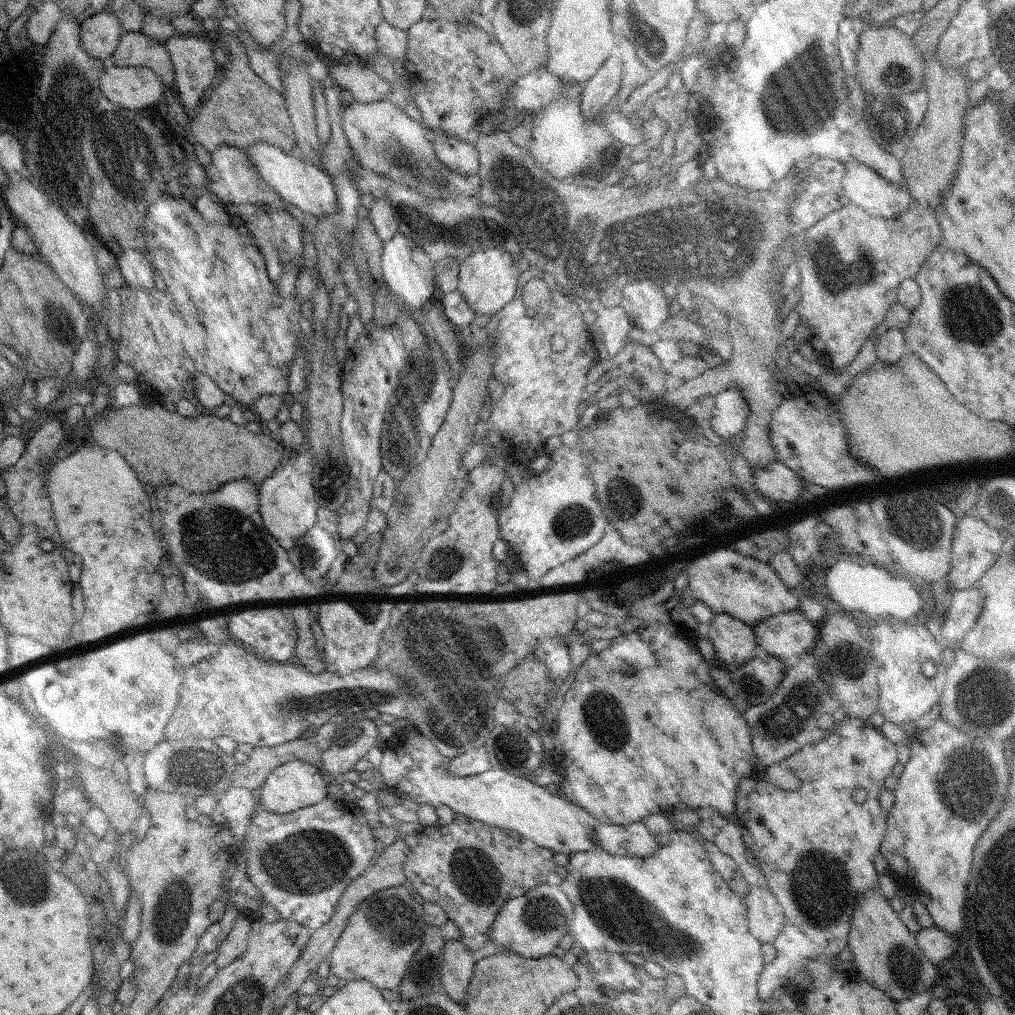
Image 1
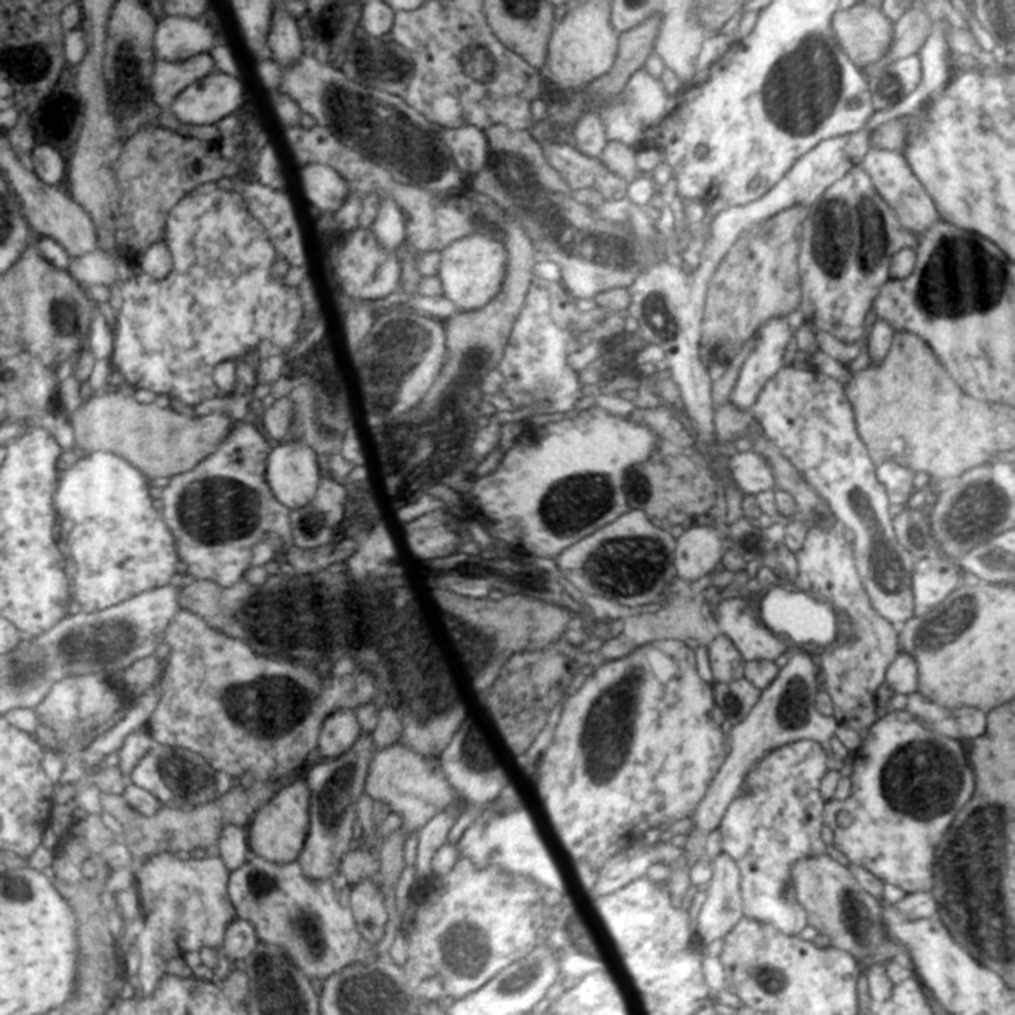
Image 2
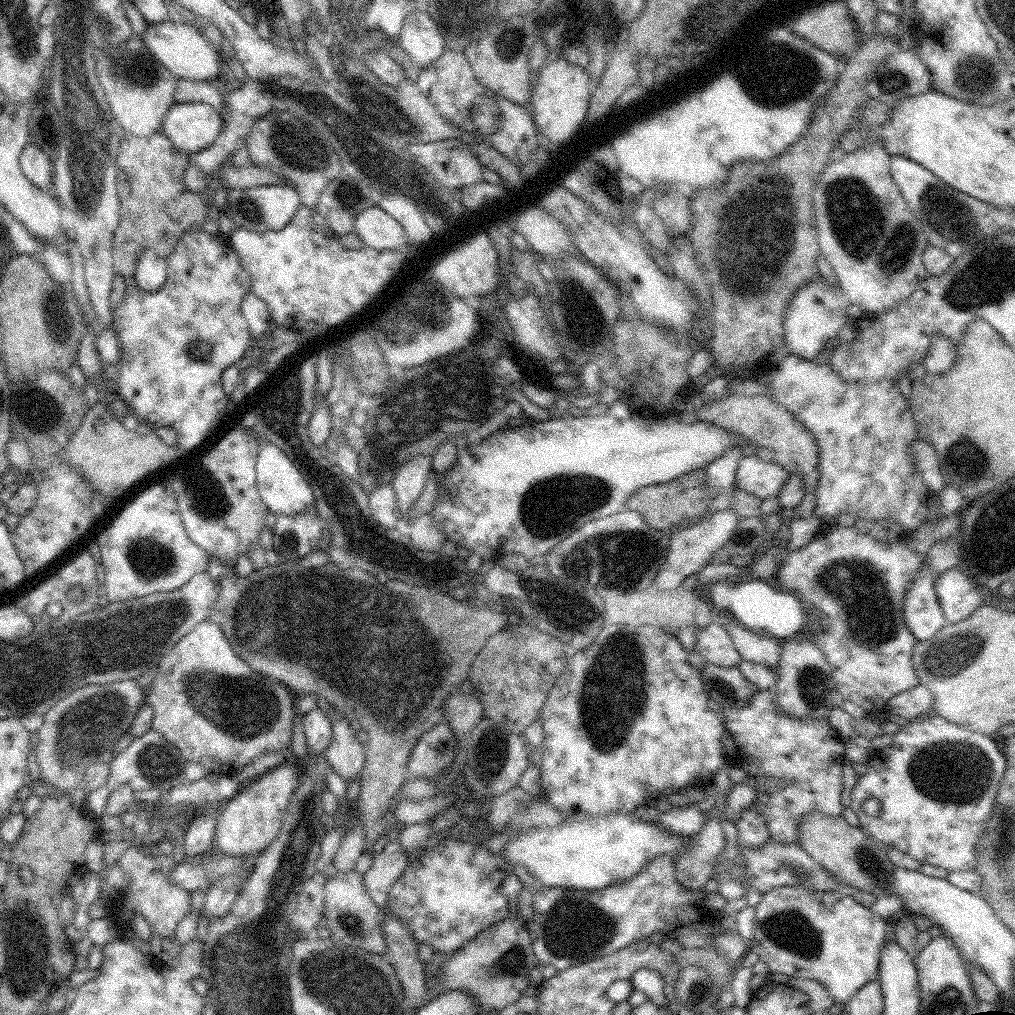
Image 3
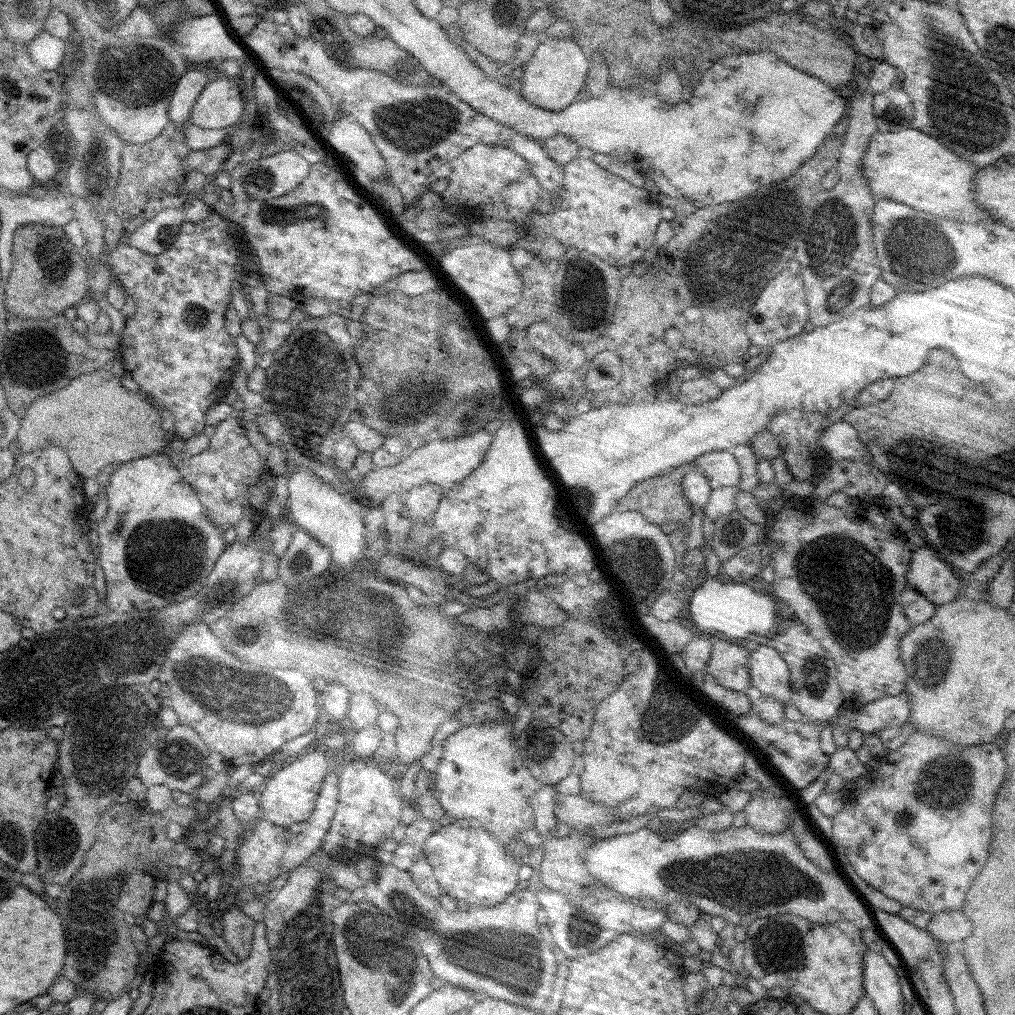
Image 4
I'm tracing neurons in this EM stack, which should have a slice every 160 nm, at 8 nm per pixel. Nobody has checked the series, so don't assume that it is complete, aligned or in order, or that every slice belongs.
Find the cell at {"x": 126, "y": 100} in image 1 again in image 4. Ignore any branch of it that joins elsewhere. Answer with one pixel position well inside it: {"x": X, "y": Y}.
{"x": 223, "y": 104}

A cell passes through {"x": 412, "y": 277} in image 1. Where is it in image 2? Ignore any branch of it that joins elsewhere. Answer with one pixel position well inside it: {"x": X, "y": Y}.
{"x": 390, "y": 225}

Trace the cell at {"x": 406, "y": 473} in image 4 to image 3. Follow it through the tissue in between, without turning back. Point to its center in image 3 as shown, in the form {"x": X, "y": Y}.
{"x": 408, "y": 482}

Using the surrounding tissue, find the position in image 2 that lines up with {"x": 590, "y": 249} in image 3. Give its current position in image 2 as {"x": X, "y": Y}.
{"x": 615, "y": 258}

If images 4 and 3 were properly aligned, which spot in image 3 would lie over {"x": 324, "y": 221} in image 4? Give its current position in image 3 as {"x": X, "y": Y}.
{"x": 315, "y": 260}

